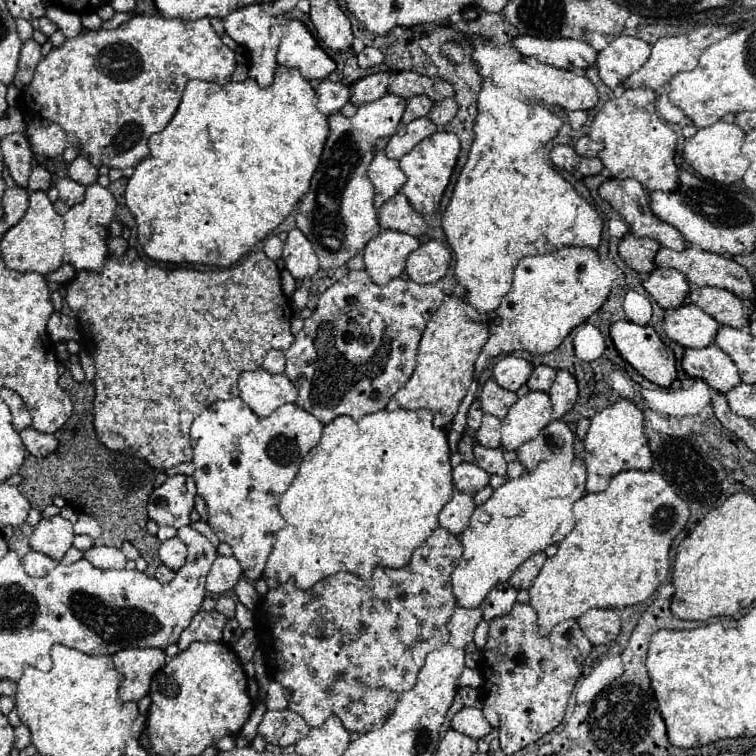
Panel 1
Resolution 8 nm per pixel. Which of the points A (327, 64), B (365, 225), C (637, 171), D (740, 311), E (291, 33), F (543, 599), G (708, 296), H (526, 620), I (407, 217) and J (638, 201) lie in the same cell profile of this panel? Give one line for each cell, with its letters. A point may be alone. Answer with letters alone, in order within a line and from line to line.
A E
B
C
D G
F
H
I
J

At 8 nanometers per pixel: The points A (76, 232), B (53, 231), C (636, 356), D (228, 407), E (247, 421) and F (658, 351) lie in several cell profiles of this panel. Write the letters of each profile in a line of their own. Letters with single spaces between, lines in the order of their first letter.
A
B
C F
D E

